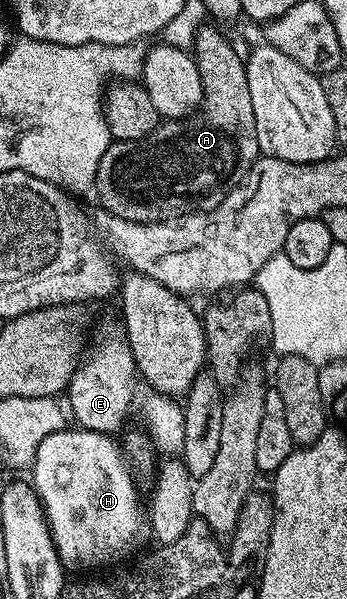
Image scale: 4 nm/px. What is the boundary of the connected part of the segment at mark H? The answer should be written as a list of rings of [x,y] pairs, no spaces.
[[[84,430],[69,431],[56,432],[39,442],[39,450],[31,465],[31,485],[44,509],[49,533],[53,536],[62,565],[69,570],[101,568],[113,559],[121,560],[124,556],[131,555],[137,548],[141,522],[143,526],[141,500],[137,497],[138,485],[118,441],[116,444],[112,435]]]

